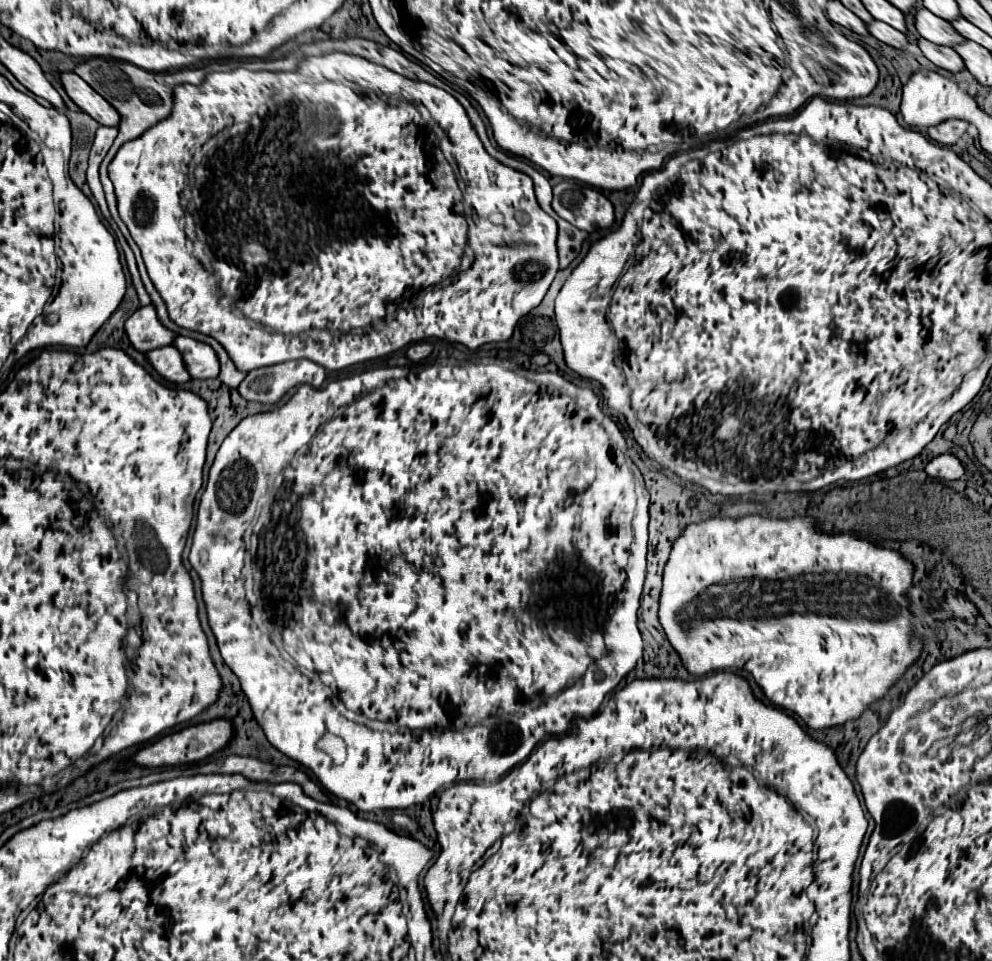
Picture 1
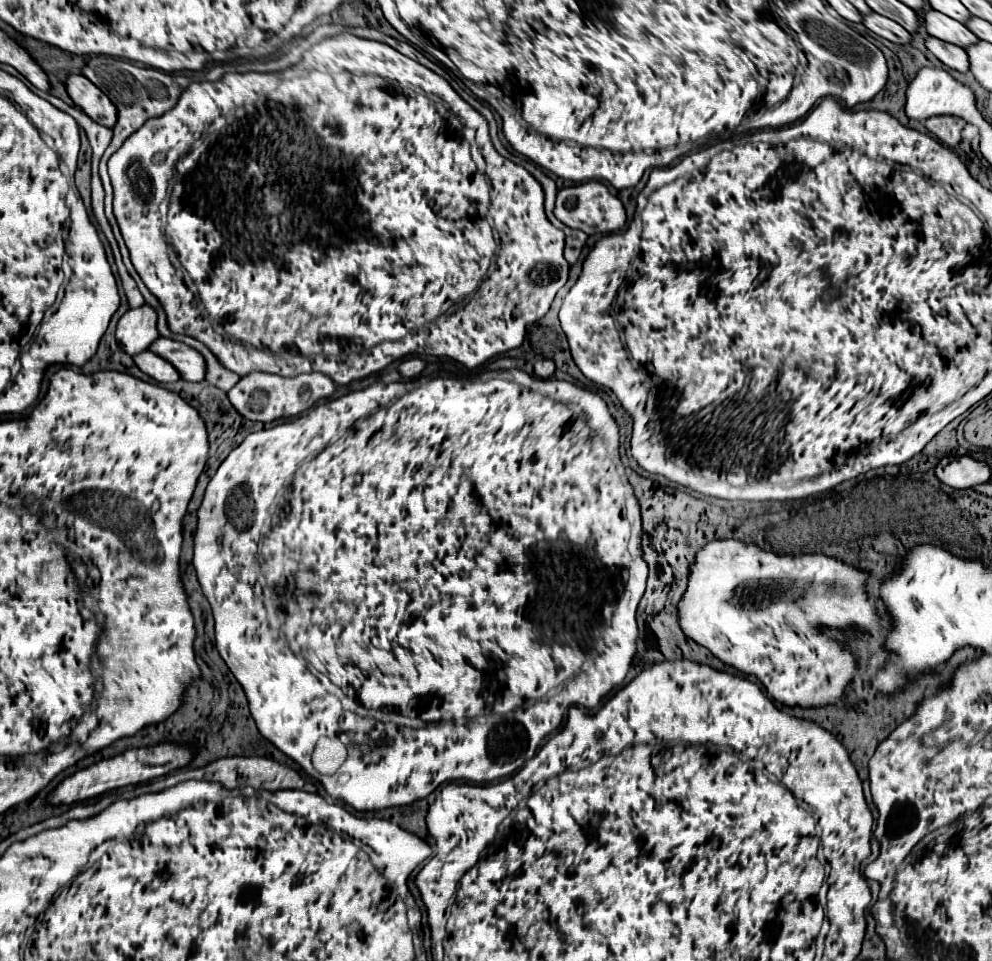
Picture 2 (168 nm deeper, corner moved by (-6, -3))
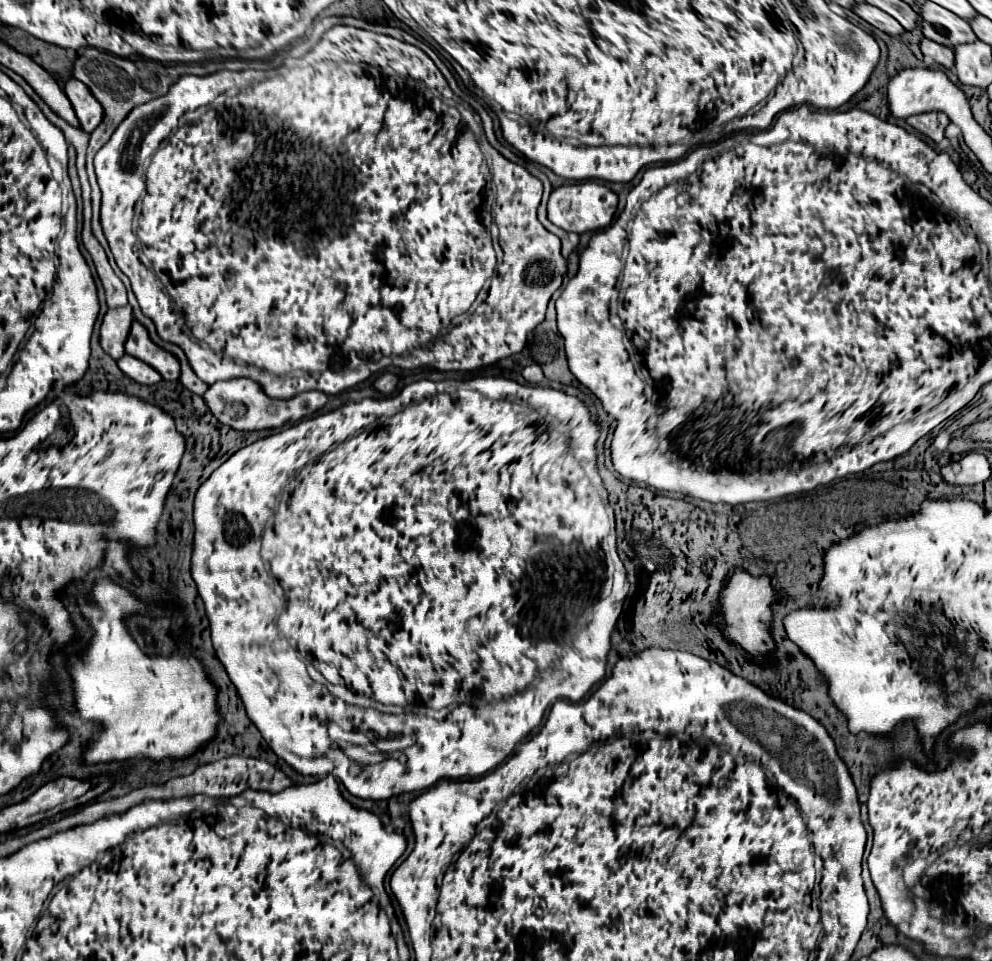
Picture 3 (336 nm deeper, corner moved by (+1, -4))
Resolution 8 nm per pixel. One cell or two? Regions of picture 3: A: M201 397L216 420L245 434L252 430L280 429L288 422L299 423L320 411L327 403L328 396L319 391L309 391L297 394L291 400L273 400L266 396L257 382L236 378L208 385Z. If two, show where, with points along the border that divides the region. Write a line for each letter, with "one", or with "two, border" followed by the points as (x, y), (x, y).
A: one

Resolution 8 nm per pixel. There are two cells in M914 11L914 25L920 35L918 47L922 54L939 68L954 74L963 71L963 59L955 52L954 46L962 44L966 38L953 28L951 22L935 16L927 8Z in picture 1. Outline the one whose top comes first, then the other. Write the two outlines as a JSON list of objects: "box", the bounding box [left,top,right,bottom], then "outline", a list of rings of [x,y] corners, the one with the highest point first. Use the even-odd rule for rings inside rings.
[{"box":[915,7,966,47],"outline":[[[920,7],[915,12],[915,28],[920,35],[934,44],[954,47],[965,42],[966,38],[957,32],[951,22],[935,16],[927,8]]]},{"box":[918,37,965,74],"outline":[[[923,37],[918,38],[918,45],[922,54],[935,66],[954,74],[958,74],[965,69],[963,59],[955,52],[954,47],[934,44]]]}]

